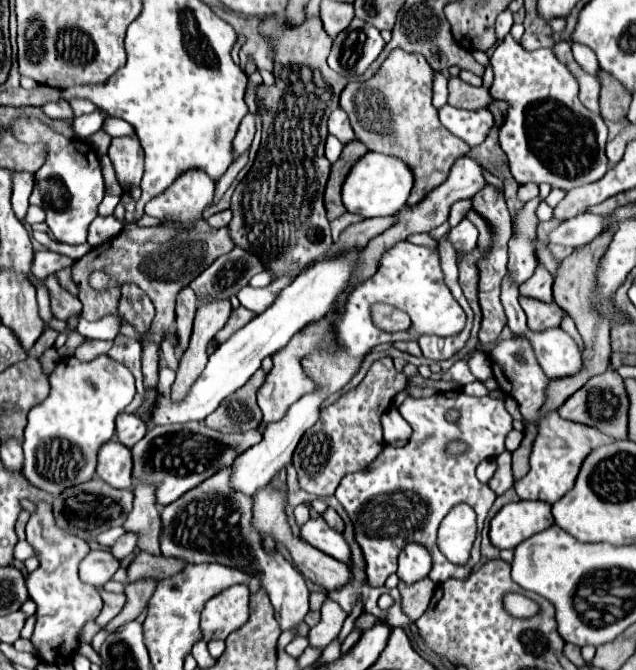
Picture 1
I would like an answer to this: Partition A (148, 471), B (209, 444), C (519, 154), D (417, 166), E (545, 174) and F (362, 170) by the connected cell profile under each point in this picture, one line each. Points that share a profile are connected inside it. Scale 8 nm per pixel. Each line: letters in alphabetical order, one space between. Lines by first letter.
A B
C E
D
F

